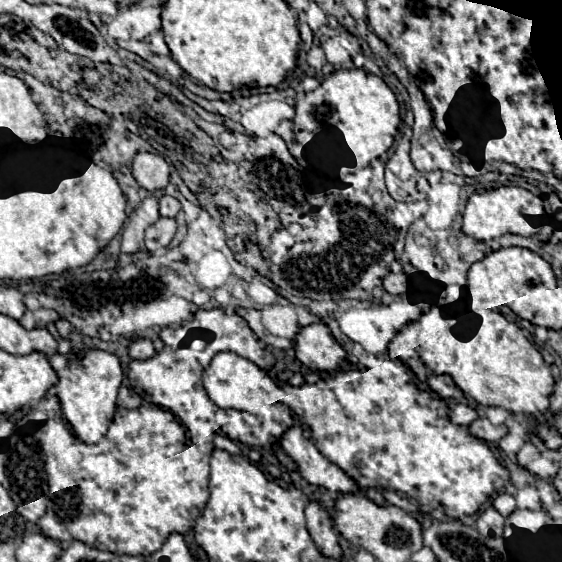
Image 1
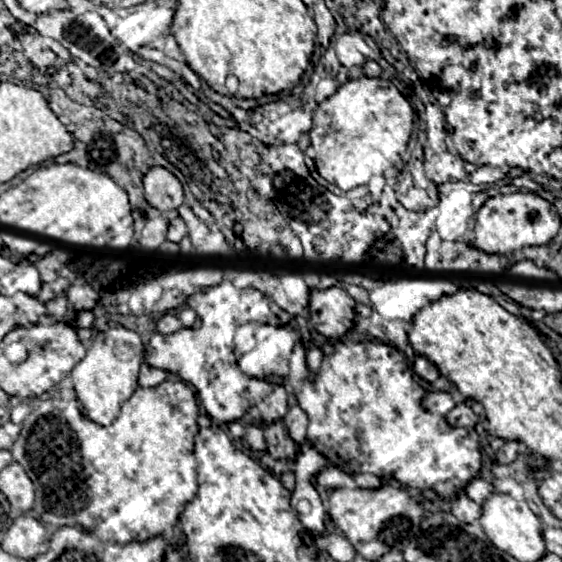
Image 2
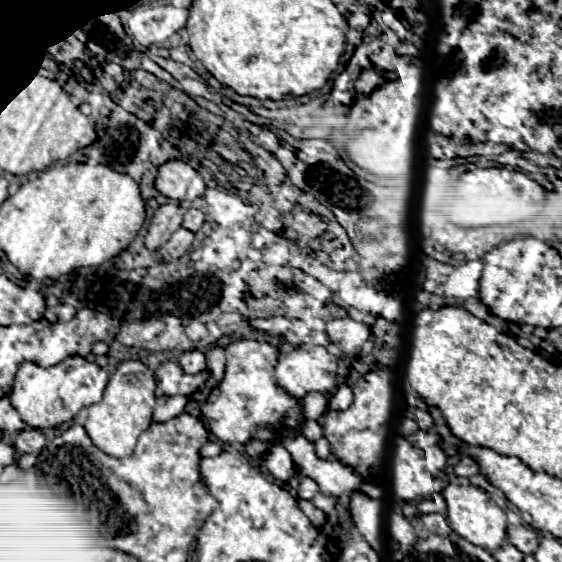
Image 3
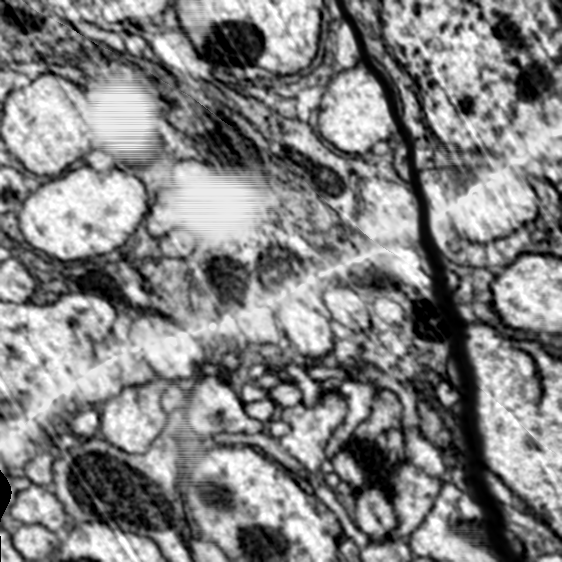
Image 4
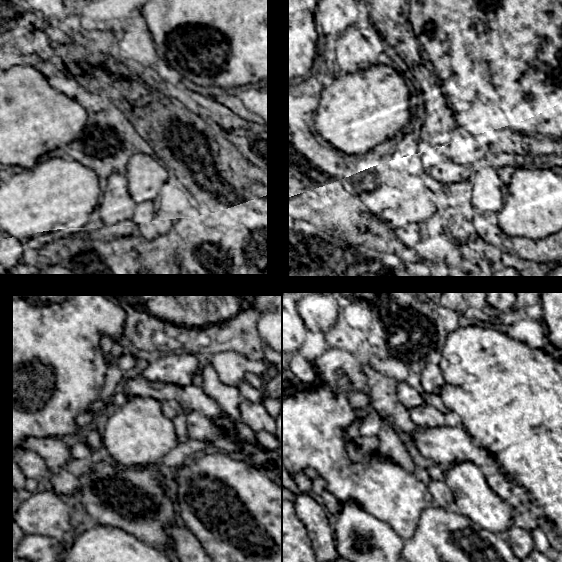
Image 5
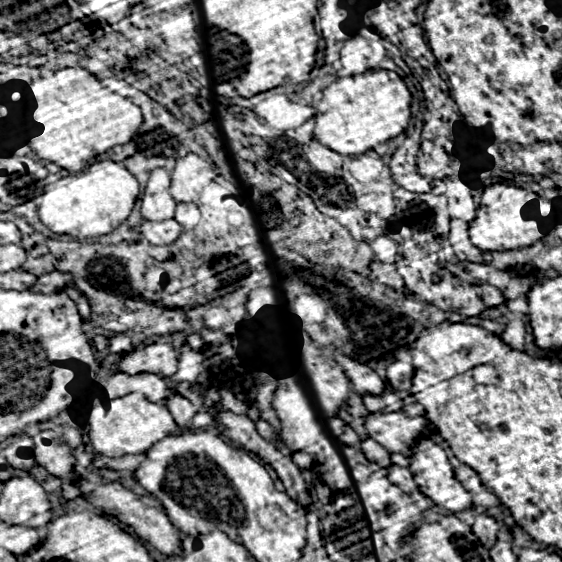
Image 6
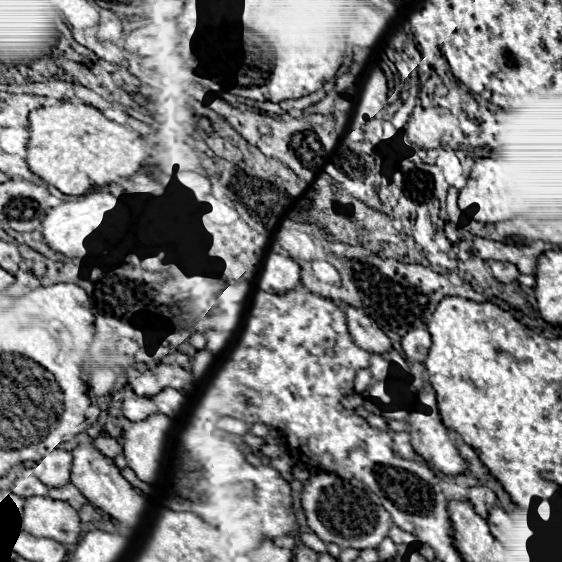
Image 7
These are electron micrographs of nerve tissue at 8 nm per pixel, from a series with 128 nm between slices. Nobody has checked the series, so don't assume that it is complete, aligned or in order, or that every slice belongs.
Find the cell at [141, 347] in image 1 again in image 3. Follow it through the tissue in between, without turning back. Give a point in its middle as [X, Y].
[192, 363]

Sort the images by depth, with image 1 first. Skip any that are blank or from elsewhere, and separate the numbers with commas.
1, 2, 3, 4, 5, 6, 7

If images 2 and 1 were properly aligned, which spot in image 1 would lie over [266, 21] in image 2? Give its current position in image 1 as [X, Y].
[252, 20]

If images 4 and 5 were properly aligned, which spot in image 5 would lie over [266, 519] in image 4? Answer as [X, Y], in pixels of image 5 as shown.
[262, 530]

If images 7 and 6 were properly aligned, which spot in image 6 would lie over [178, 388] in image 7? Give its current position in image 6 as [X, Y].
[157, 370]

